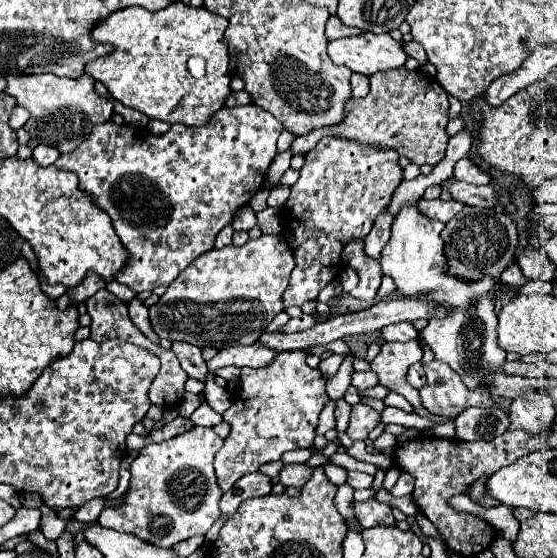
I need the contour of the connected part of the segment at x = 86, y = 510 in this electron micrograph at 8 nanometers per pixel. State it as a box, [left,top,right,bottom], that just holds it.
[76,498,104,522]

